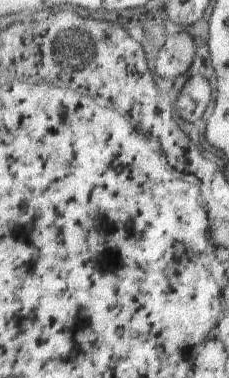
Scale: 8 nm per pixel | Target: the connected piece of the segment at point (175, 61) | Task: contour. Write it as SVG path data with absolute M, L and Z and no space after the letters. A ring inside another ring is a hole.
M190 33L172 35L158 59L158 73L168 79L186 75L196 57L196 43Z

